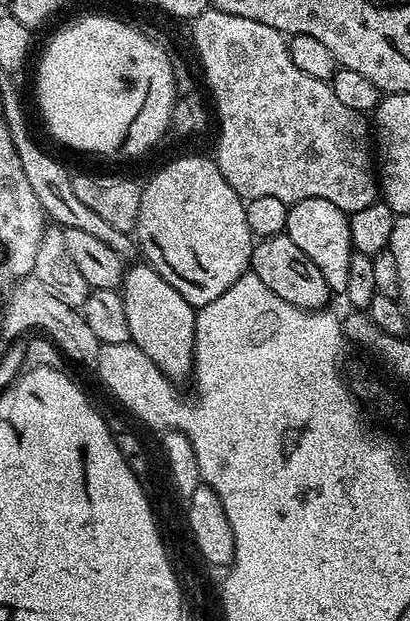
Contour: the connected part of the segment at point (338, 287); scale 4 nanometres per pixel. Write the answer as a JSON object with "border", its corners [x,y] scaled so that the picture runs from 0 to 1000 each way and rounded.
{"border":[[[783,319],[727,322],[705,330],[693,370],[707,380],[707,386],[717,386],[717,393],[727,393],[727,399],[737,399],[737,406],[746,406],[756,425],[768,425],[776,438],[785,438],[802,469],[812,475],[837,477],[844,470],[844,443],[863,407],[854,386],[849,346],[837,338],[815,335],[815,329],[805,329],[805,322]]]}

